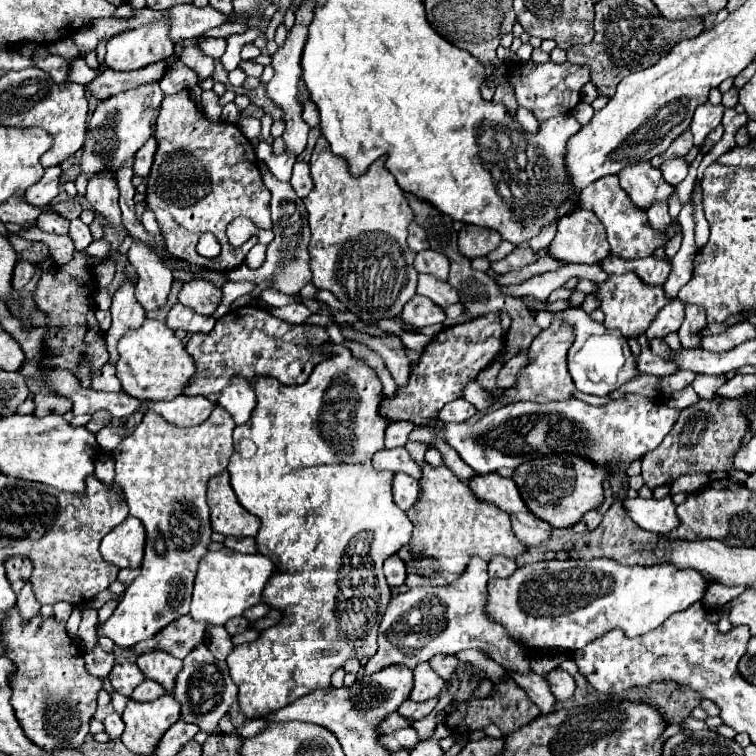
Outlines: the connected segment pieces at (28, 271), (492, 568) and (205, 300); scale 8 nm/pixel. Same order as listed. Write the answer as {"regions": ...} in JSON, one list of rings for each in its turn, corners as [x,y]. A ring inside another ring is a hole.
{"regions":[[[[21,258],[19,262],[17,262],[17,266],[15,266],[15,274],[13,274],[13,288],[15,290],[21,290],[31,278],[33,278],[33,274],[37,272],[37,264],[35,262],[31,262],[31,260],[25,260],[25,258]]],[[[495,556],[489,562],[489,576],[493,576],[493,578],[507,578],[507,576],[511,576],[511,572],[515,568],[517,568],[517,564],[515,564],[513,558]]],[[[193,278],[185,282],[179,292],[179,302],[203,316],[211,316],[221,304],[221,300],[223,300],[221,288],[211,286],[211,282],[207,282],[205,278]]]]}

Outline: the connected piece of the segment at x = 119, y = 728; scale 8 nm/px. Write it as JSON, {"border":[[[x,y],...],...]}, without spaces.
{"border":[[[109,714],[105,720],[103,720],[103,724],[105,724],[105,732],[109,734],[109,738],[119,738],[121,734],[123,734],[123,728],[125,728],[125,724],[123,724],[123,720],[121,720],[121,716],[119,714]]]}

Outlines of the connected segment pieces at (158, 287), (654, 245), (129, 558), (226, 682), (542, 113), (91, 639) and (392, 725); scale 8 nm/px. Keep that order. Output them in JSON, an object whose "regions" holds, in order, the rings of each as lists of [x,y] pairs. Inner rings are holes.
{"regions":[[[[131,238],[127,258],[137,270],[139,282],[137,282],[135,298],[139,300],[139,304],[143,304],[145,310],[155,310],[163,306],[173,282],[171,268],[163,264],[163,260],[155,254],[151,244],[137,242],[137,238]]],[[[607,176],[595,180],[591,186],[587,186],[579,194],[579,206],[595,212],[595,216],[601,220],[601,224],[607,230],[607,240],[610,246],[610,252],[624,259],[643,258],[651,256],[659,246],[667,242],[657,230],[653,230],[647,222],[645,210],[639,210],[627,196],[627,192],[619,186],[617,176]]],[[[127,516],[125,522],[115,526],[101,540],[101,556],[105,562],[123,568],[139,568],[145,546],[145,530],[137,518]]],[[[205,644],[195,646],[191,654],[183,660],[183,668],[175,680],[173,690],[175,700],[181,704],[181,716],[185,722],[197,724],[207,734],[217,730],[219,720],[229,712],[231,704],[237,700],[237,686],[229,678],[227,662],[219,662],[213,658],[209,648]]],[[[515,62],[507,68],[507,84],[513,86],[519,106],[529,108],[539,122],[545,122],[553,116],[571,114],[573,108],[581,102],[581,88],[589,82],[589,68],[577,66],[571,62],[555,64],[535,64],[535,62]]],[[[83,604],[81,606],[83,612],[83,620],[79,624],[79,636],[85,640],[85,652],[93,650],[97,646],[97,636],[95,636],[95,628],[97,628],[97,610],[93,610],[91,606]]],[[[395,712],[395,714],[387,716],[387,720],[383,720],[383,722],[379,724],[379,730],[381,730],[383,734],[389,734],[389,732],[395,732],[395,730],[399,730],[399,728],[413,726],[413,724],[415,724],[415,722],[413,722],[411,718],[405,718],[405,716],[401,716],[399,712]]]]}

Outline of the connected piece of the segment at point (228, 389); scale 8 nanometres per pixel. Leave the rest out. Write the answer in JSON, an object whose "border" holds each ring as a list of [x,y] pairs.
{"border":[[[235,378],[235,382],[231,382],[231,386],[225,386],[219,392],[217,404],[223,406],[225,410],[229,410],[229,414],[233,416],[233,420],[237,424],[243,424],[249,420],[251,410],[255,408],[255,392],[249,382]]]}

